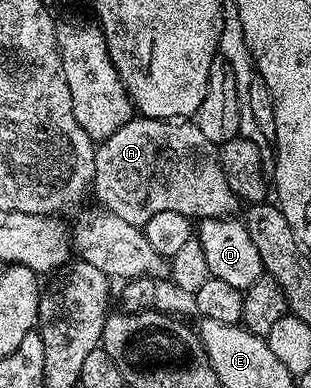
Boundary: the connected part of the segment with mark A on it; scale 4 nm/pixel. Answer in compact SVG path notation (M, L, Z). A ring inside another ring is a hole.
M138 116L104 138L95 149L91 193L97 196L98 206L138 227L144 227L147 219L151 219L151 215L159 215L159 211L179 211L179 215L190 219L204 219L233 217L239 206L239 198L231 191L227 177L223 175L223 167L217 161L217 149L213 142L189 119L164 121Z

